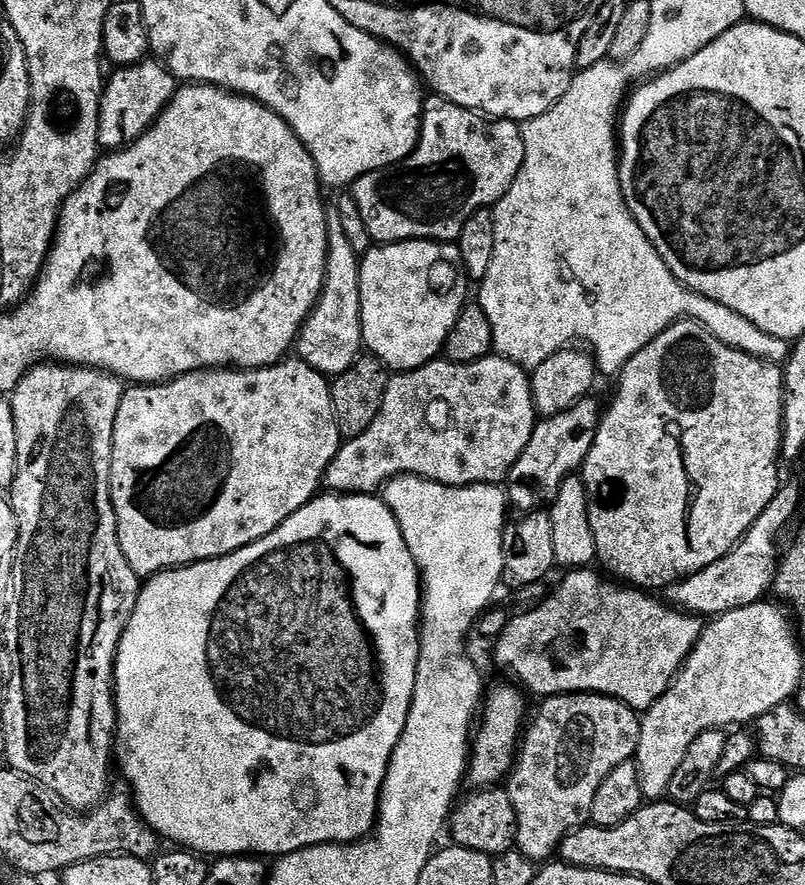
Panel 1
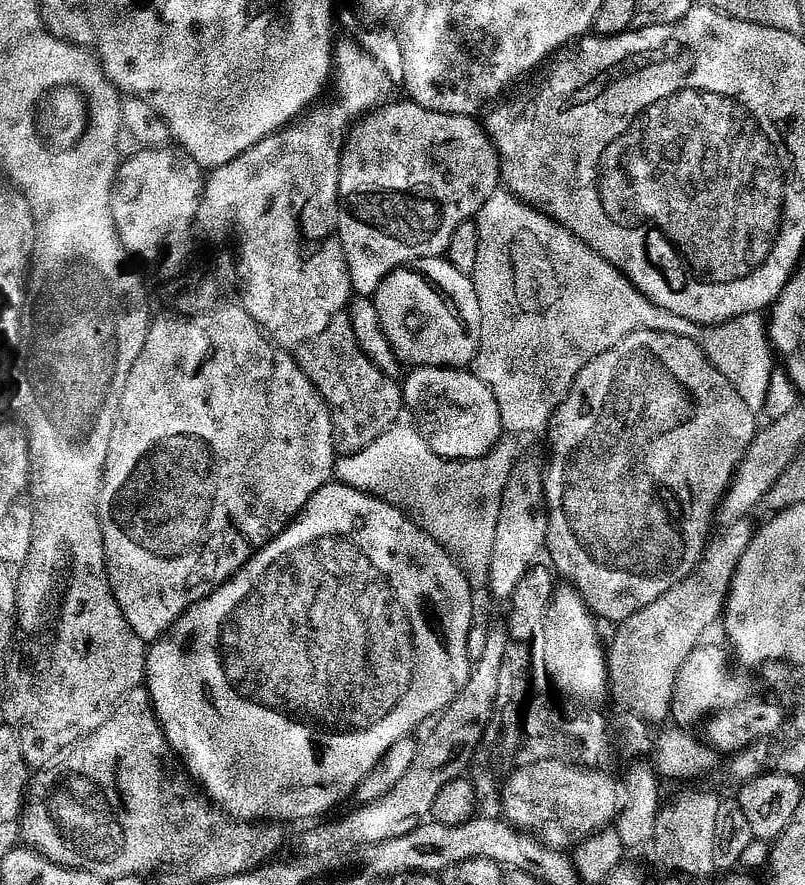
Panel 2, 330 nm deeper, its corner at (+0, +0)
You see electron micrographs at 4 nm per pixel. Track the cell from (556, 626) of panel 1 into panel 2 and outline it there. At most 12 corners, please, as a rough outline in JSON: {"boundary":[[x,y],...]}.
{"boundary":[[339,482],[149,647],[237,820],[458,698],[472,581]]}

